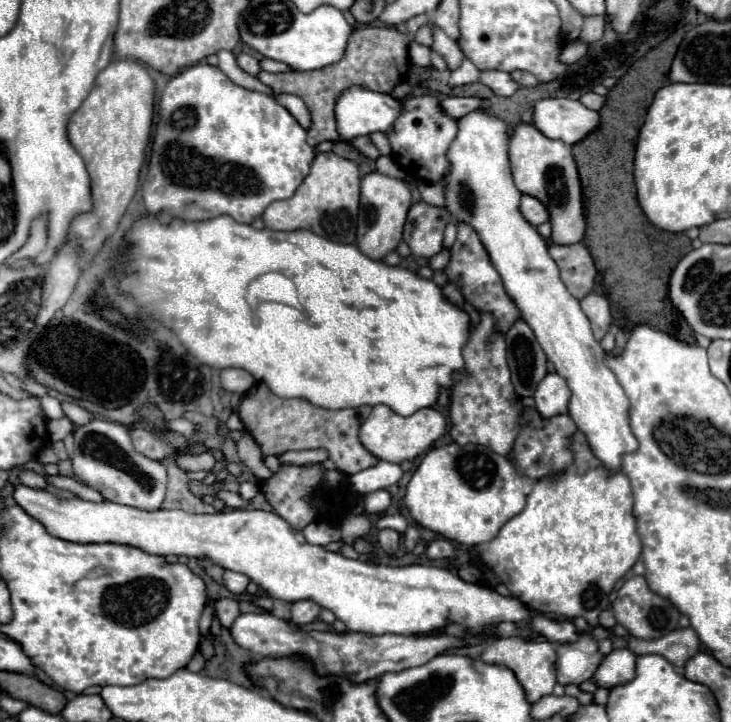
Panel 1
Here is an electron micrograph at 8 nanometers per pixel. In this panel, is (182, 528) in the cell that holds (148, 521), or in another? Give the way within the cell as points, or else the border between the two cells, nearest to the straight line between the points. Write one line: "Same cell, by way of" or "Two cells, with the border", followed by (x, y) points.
Same cell, by way of (165, 525)

